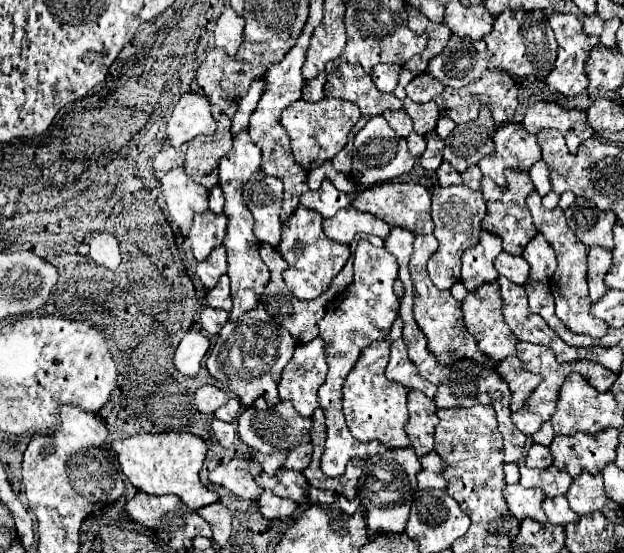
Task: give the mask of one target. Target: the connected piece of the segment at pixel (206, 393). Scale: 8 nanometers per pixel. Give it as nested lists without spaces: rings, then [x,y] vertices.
[[[206,384],[206,386],[196,390],[196,400],[194,402],[196,402],[196,406],[200,404],[200,410],[208,414],[208,412],[216,412],[220,406],[224,406],[228,402],[228,398],[230,396],[228,396],[226,390]]]

